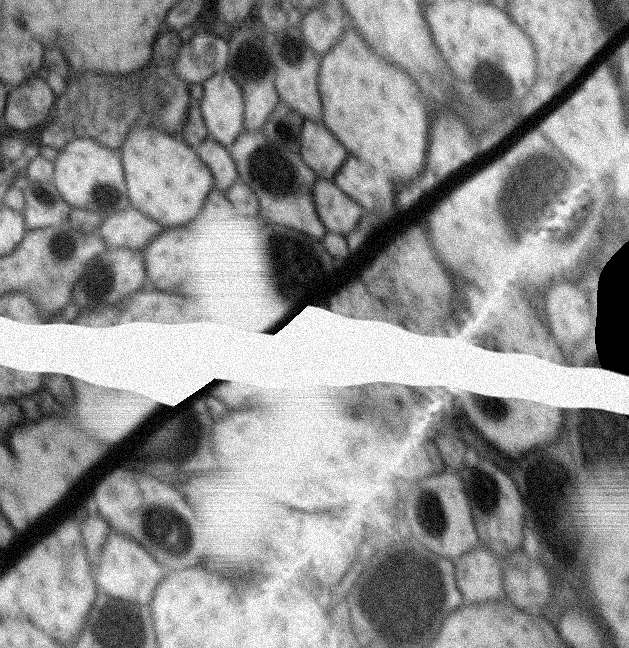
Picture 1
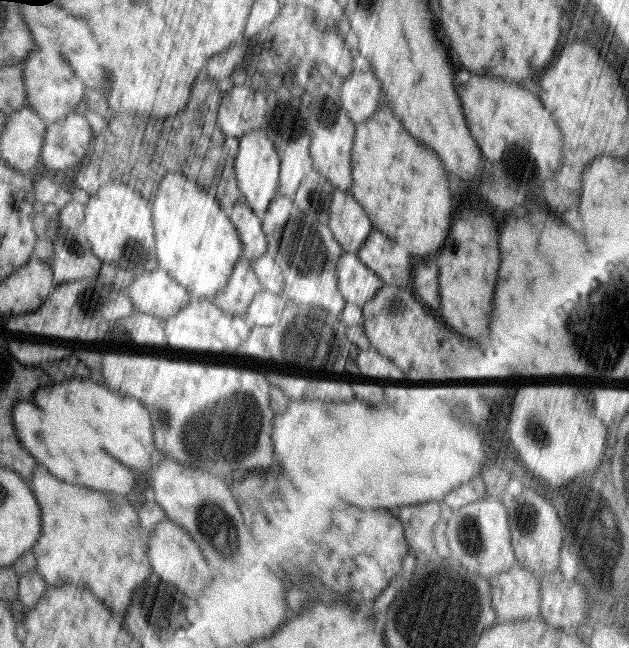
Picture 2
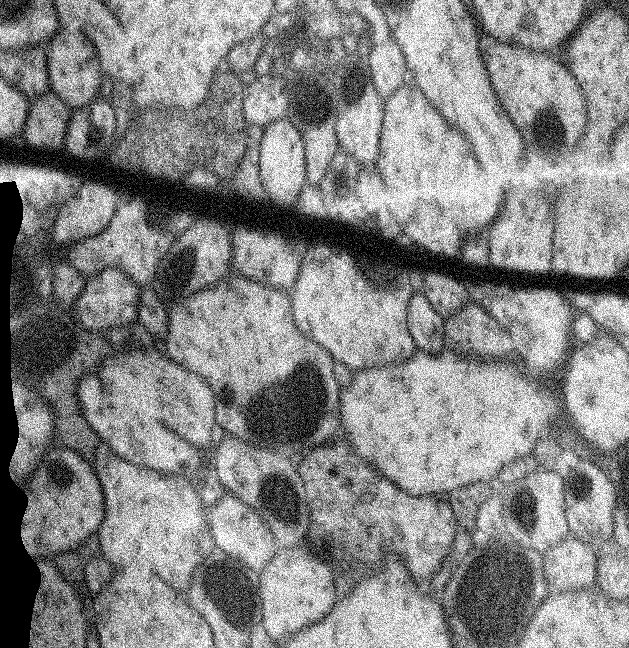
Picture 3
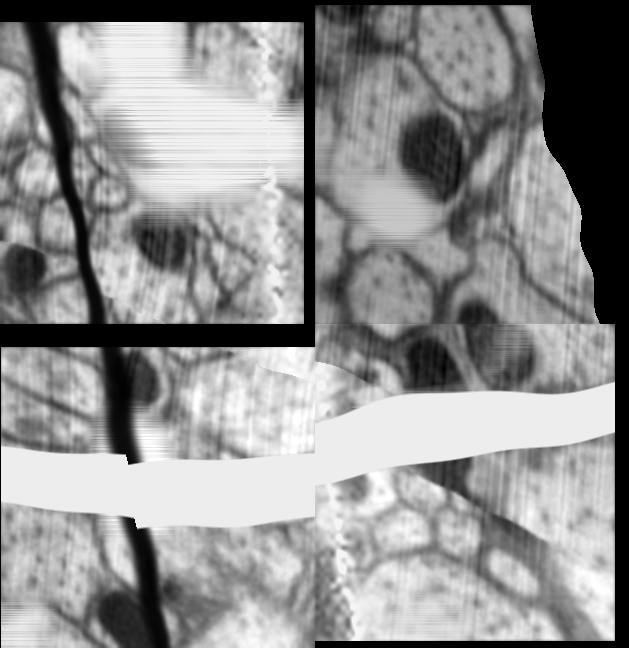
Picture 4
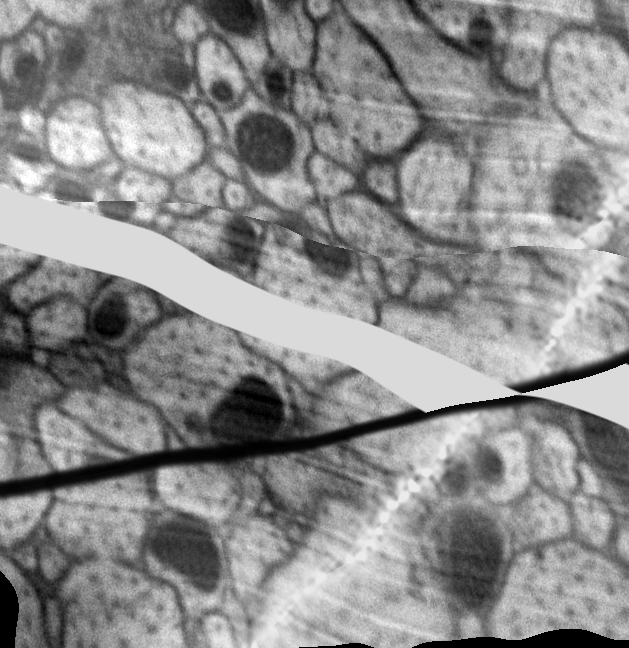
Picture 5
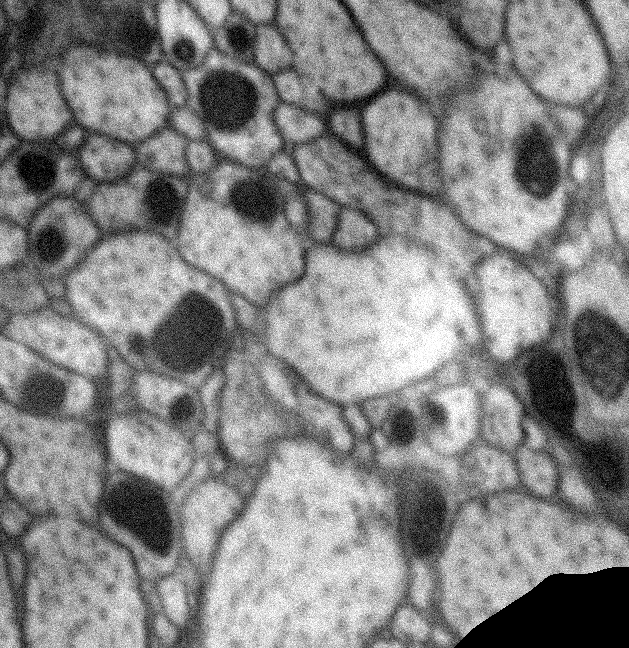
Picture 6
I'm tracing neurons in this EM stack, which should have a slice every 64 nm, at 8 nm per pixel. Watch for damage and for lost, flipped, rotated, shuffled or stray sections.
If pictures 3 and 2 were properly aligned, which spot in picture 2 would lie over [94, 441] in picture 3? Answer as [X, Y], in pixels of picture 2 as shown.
[32, 463]

